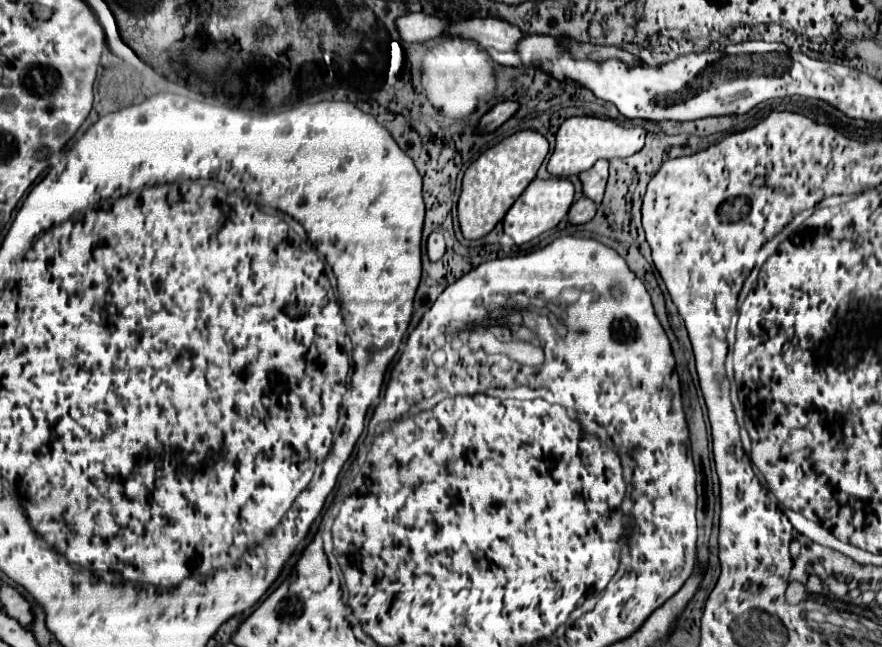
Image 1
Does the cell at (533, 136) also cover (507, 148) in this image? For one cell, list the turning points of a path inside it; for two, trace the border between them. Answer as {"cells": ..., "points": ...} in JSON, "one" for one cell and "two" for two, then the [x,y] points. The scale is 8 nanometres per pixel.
{"cells":"one","points":[[519,143]]}

